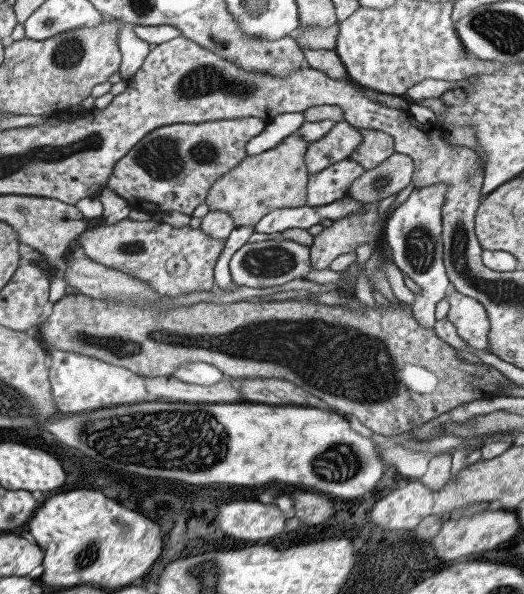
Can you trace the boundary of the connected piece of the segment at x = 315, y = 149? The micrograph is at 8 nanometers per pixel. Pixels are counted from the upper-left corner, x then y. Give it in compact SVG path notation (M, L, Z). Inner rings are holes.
M345 120L334 122L333 127L321 139L309 143L304 153L306 173L315 174L345 159L359 145L361 134Z

